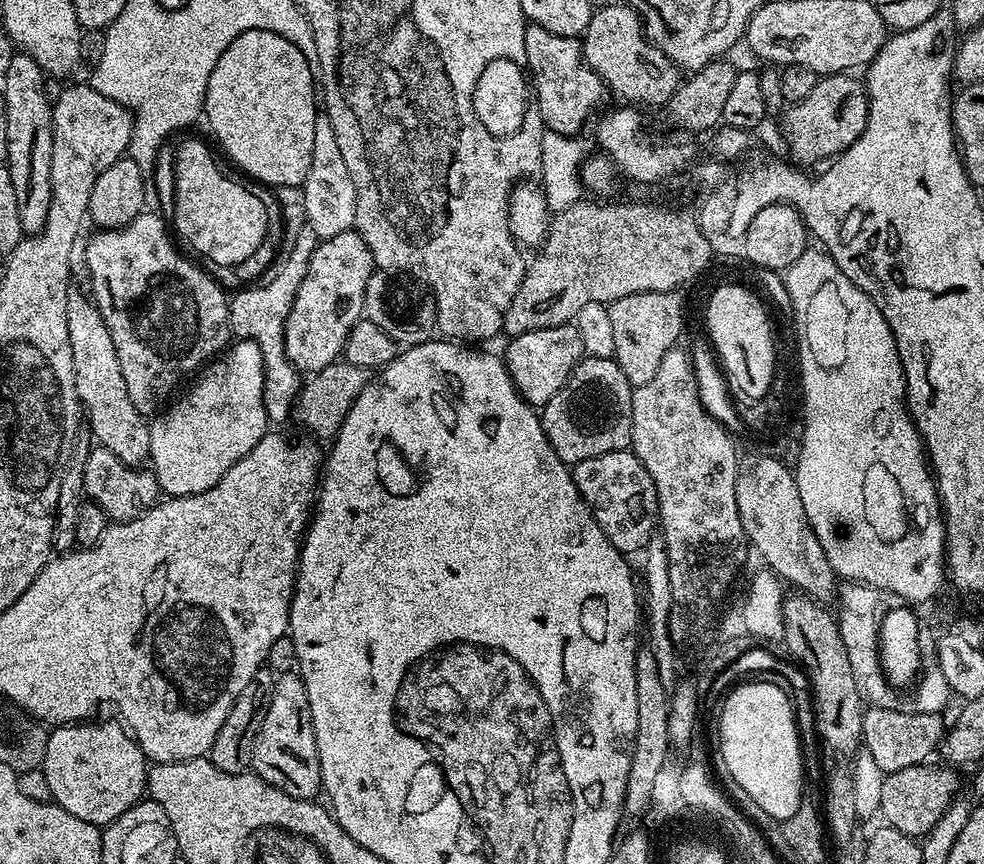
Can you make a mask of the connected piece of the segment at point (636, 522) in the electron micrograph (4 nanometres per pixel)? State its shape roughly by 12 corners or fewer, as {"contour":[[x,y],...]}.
{"contour":[[631,450],[572,477],[602,534],[633,554],[654,535],[656,487]]}

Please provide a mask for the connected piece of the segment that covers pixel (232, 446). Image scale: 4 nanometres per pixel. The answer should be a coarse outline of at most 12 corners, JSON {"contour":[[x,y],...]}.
{"contour":[[237,339],[150,424],[168,498],[210,490],[270,428]]}

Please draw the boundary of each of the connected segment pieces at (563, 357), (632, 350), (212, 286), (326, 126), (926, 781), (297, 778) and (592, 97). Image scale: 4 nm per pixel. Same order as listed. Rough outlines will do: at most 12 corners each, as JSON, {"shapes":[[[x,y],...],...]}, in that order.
{"shapes":[[[572,322],[507,342],[520,395],[543,406],[586,355]],[[679,291],[607,305],[612,356],[634,386],[650,382],[684,328]],[[145,210],[84,248],[127,393],[155,413],[230,344],[229,297]],[[326,114],[302,185],[320,240],[356,223],[356,191]],[[932,762],[889,772],[883,823],[924,838],[953,800],[960,776]],[[276,676],[251,771],[290,798],[324,779],[310,698]],[[528,24],[526,68],[543,127],[575,137],[603,78],[577,37]]]}

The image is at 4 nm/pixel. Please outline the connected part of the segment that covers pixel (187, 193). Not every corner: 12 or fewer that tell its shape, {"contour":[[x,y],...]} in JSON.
{"contour":[[200,140],[175,145],[175,235],[207,263],[246,262],[269,205]]}

